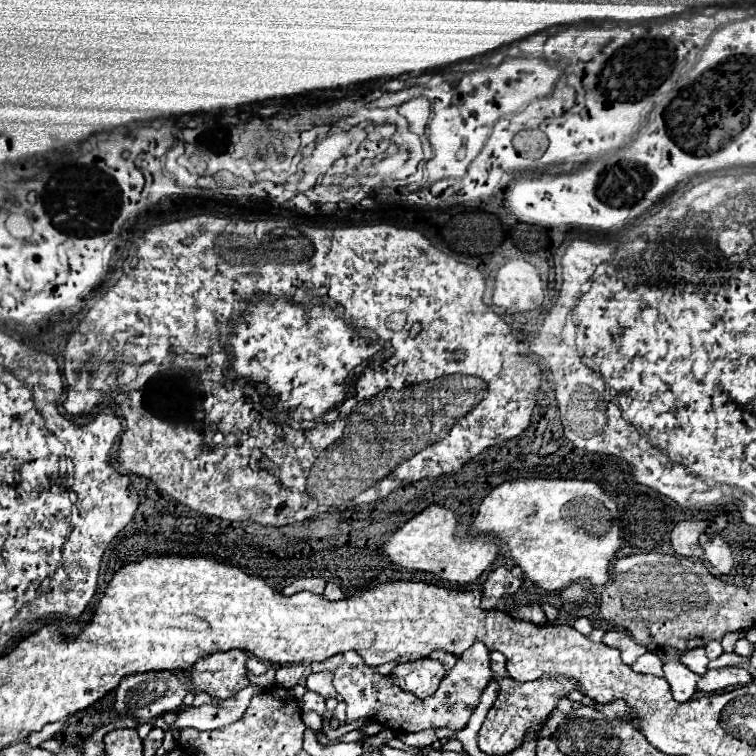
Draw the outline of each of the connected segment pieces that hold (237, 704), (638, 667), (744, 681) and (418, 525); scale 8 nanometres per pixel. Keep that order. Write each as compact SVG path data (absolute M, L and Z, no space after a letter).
M249 685L249 687L241 689L231 699L211 701L211 703L205 703L201 707L187 707L187 709L179 711L179 719L175 721L173 727L181 727L181 729L193 727L199 731L211 731L211 729L219 729L223 725L229 725L229 723L243 717L251 697L261 693L261 691L265 691L265 689Z
M645 653L641 655L631 667L637 671L637 673L651 673L651 675L657 675L657 677L663 677L663 669L661 669L661 659L655 655L655 653Z
M725 667L725 669L709 669L701 677L697 687L703 693L715 693L715 691L723 691L735 685L749 685L751 681L753 677L743 667Z
M431 505L411 521L407 521L397 533L393 533L385 543L385 555L399 567L411 571L429 571L447 579L451 583L473 583L497 557L497 543L485 537L455 537L457 515L441 505Z

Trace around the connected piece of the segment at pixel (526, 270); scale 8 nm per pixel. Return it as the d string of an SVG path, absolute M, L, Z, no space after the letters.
M521 259L505 263L495 279L493 303L503 309L531 311L543 305L545 293L537 269Z

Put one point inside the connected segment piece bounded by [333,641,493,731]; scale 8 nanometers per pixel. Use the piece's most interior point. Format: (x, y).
(367, 694)

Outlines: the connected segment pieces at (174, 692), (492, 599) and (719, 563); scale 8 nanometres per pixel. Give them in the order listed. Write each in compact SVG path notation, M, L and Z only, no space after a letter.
M149 671L139 675L125 677L117 687L117 697L113 709L121 715L135 717L139 723L149 723L153 717L173 713L181 707L183 697L187 695L187 679L175 671Z
M497 567L493 573L489 573L485 585L483 585L483 601L481 607L485 611L495 609L499 599L505 599L509 595L515 595L521 587L521 579L517 579L509 569Z
M703 535L701 537L701 547L705 553L705 559L721 573L729 573L733 567L733 549L723 543L719 535Z

